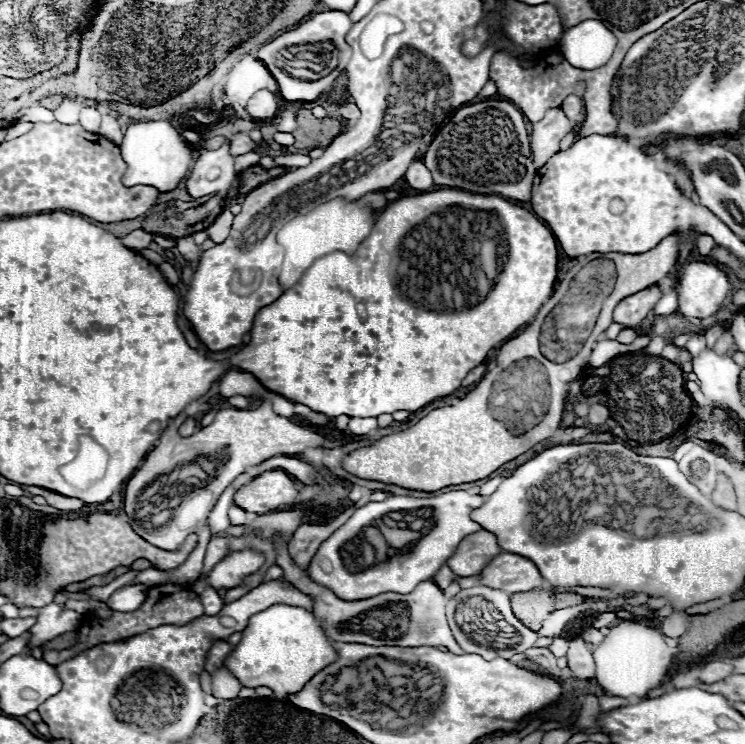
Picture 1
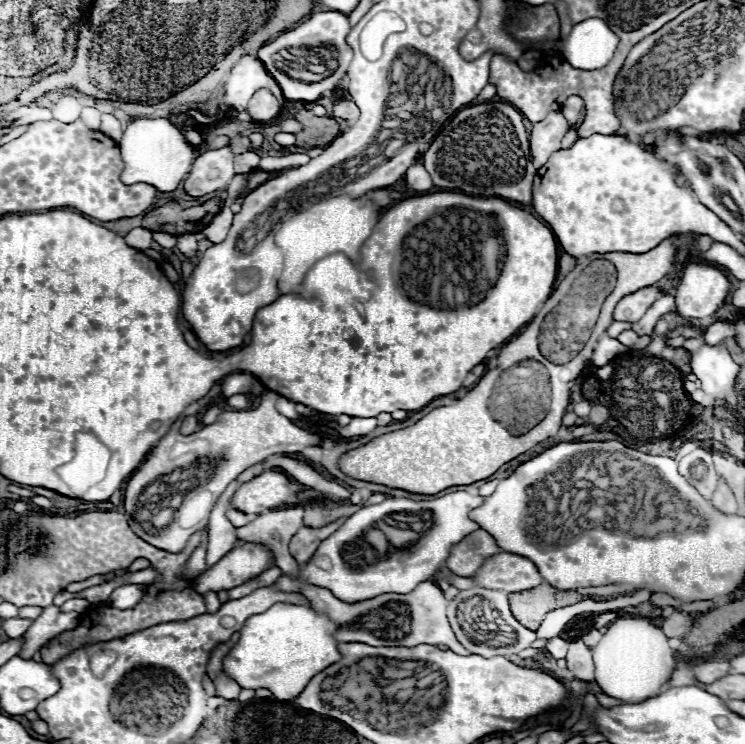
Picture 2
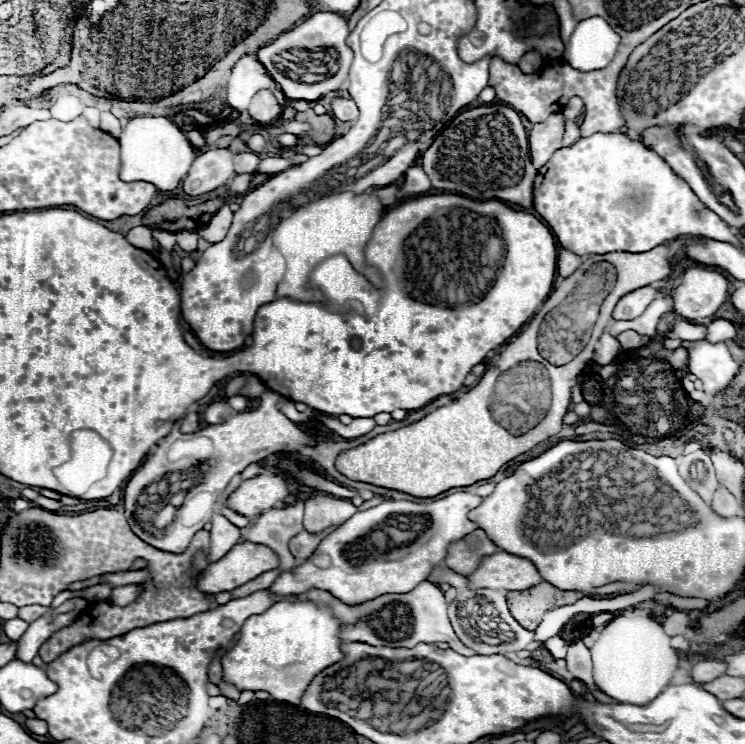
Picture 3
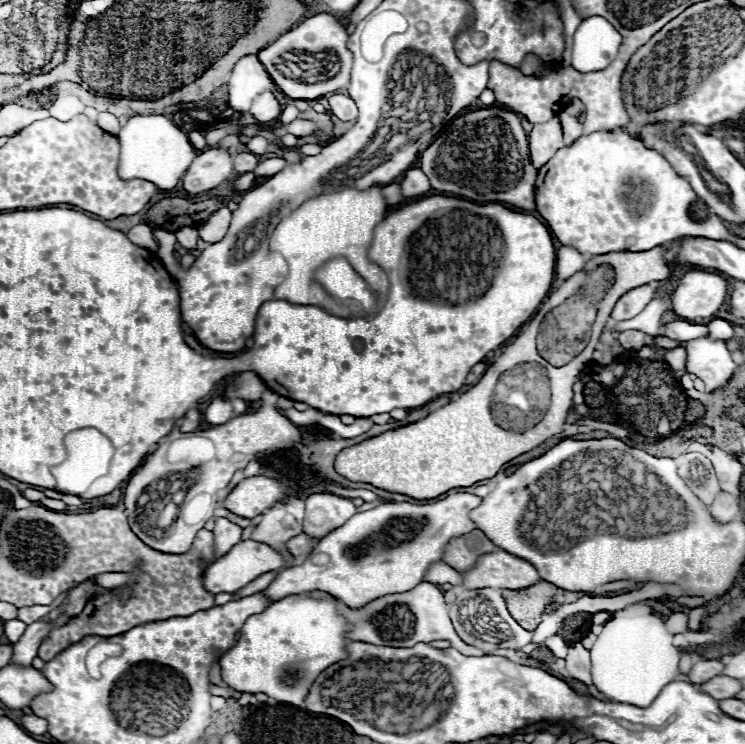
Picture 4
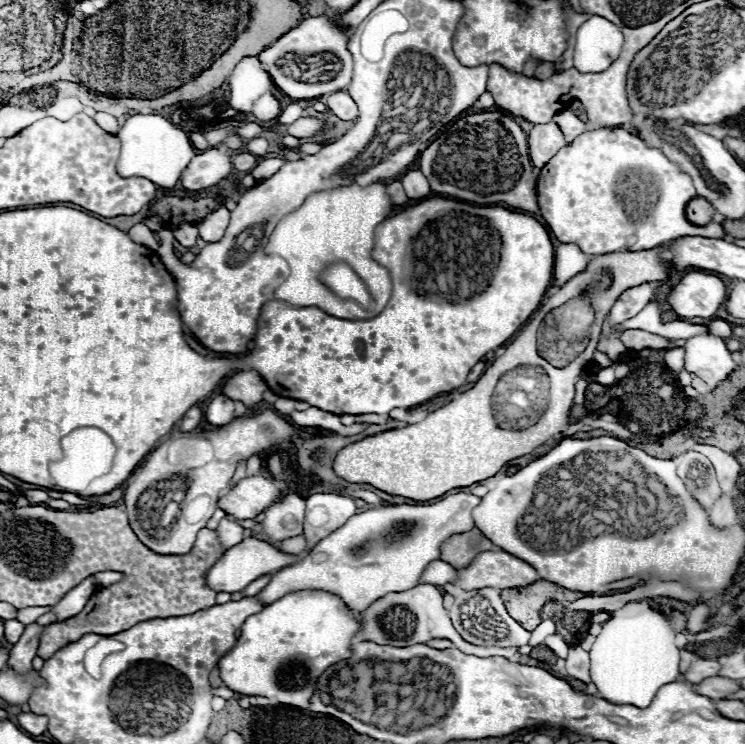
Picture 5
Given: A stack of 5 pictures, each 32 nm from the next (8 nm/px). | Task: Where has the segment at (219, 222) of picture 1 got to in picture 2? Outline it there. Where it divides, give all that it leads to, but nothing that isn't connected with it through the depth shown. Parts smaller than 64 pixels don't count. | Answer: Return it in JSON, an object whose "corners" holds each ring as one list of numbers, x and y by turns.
{"corners":[[224,206,216,216,214,216,214,220,202,230,202,234,210,240,210,242,214,242,214,244,218,244,218,242,222,242,224,238,226,238,226,234,228,234,228,230,230,230,230,224,232,224,232,212,230,212,230,208,228,206]]}

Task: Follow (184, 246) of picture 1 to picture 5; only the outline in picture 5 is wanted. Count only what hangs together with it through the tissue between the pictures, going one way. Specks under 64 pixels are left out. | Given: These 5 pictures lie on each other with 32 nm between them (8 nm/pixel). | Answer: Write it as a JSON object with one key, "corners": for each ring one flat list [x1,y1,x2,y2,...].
{"corners":[[184,222,184,224,180,224,178,228,174,228,172,234,174,234,174,238,176,238,182,246,188,246,188,248,190,248,190,246,196,244,196,238,198,238,198,226,196,226,196,224]]}

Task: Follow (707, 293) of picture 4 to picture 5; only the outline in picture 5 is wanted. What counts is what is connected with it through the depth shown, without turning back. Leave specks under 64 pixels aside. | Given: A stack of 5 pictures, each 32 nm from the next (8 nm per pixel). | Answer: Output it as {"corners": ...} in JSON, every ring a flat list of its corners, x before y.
{"corners":[[688,272,666,298,672,310,682,310,682,318,712,318,726,298,726,286,712,272]]}

